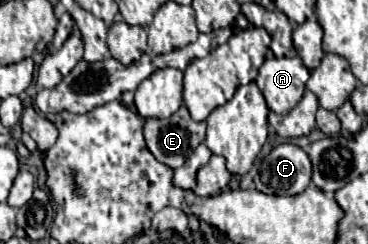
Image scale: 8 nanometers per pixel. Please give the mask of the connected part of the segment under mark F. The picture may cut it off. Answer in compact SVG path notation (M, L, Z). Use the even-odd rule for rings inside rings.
M291 143L277 145L259 167L257 189L269 195L297 195L311 183L309 155Z

